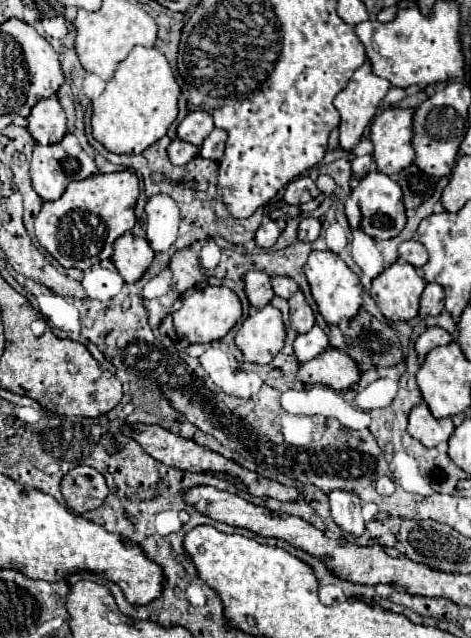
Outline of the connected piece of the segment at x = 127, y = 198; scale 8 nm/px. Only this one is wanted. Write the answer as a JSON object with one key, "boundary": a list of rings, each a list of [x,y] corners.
{"boundary":[[[124,169],[116,173],[98,173],[90,179],[72,181],[58,201],[46,201],[34,221],[40,245],[64,267],[90,269],[112,257],[112,243],[128,233],[134,223],[134,205],[138,201],[138,177]]]}

